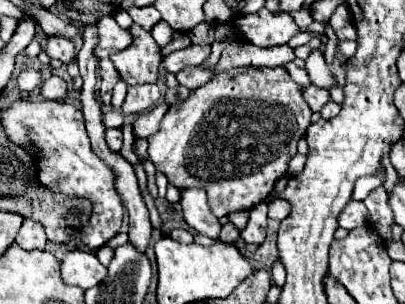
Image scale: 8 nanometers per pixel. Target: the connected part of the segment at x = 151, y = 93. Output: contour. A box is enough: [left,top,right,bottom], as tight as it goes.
[121,84,161,116]

